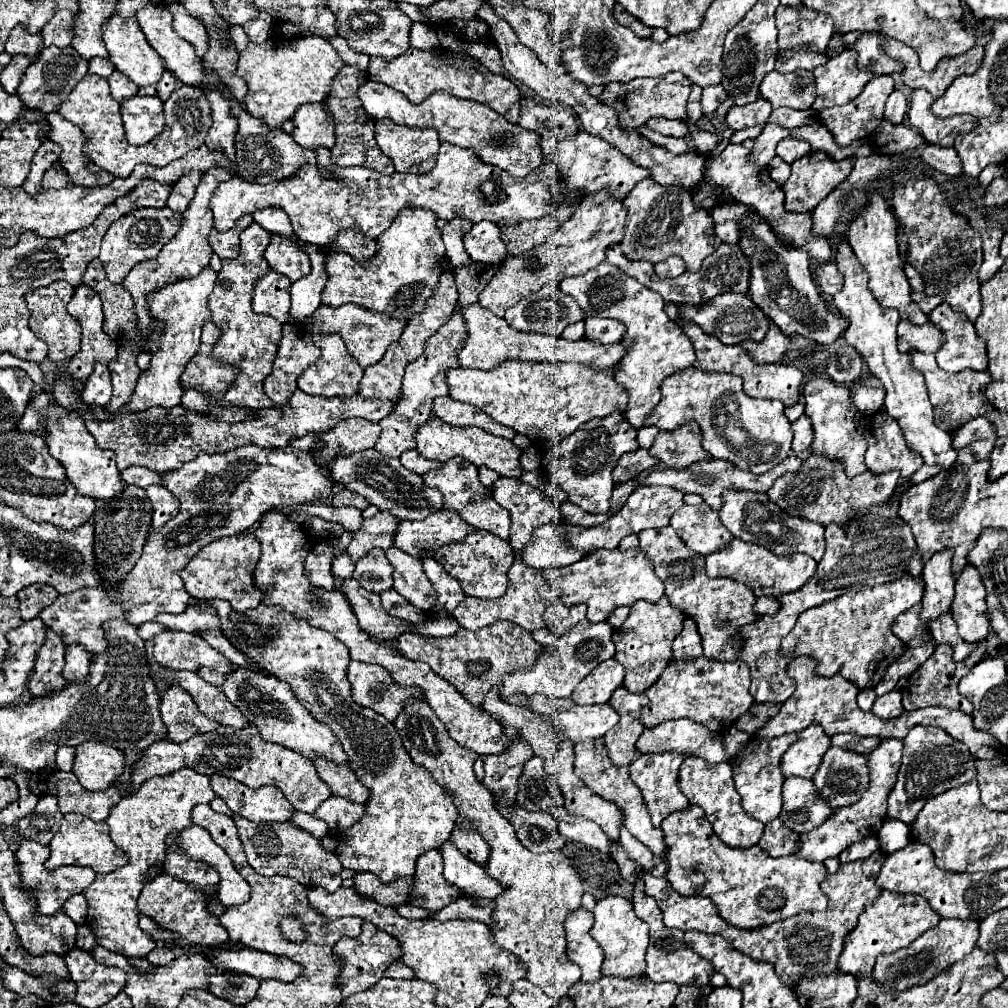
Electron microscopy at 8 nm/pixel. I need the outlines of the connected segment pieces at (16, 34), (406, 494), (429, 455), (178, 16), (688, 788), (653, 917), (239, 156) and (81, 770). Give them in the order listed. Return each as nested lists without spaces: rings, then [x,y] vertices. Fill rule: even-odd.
[[[16,27],[6,43],[8,55],[26,55],[28,59],[36,59],[42,51],[42,35],[30,35],[24,27]]]
[[[376,449],[358,451],[346,457],[336,457],[330,463],[330,473],[336,483],[342,483],[346,489],[362,495],[368,503],[376,505],[380,511],[392,513],[396,519],[426,519],[428,515],[442,509],[442,493],[438,489],[430,489],[424,485],[422,477],[408,471],[400,459],[386,457]]]
[[[438,417],[428,419],[428,423],[424,427],[420,427],[420,431],[416,433],[416,451],[420,451],[420,455],[424,455],[426,459],[440,461],[440,463],[460,455],[460,457],[468,459],[470,463],[474,463],[476,467],[488,467],[488,469],[498,471],[502,477],[518,477],[522,473],[520,449],[516,449],[512,441],[484,433],[476,427],[458,429],[458,427],[452,427],[444,421],[440,421]]]
[[[174,3],[168,9],[174,15],[174,23],[172,23],[174,31],[182,39],[190,41],[194,45],[194,49],[196,49],[196,55],[202,59],[202,55],[208,51],[208,33],[204,29],[204,25],[198,19],[194,19],[192,15],[188,15],[184,11],[184,7],[180,7],[180,3]]]
[[[686,757],[680,767],[680,791],[688,797],[690,805],[698,805],[704,809],[706,819],[710,821],[714,833],[730,847],[752,847],[758,843],[764,831],[764,823],[746,815],[740,805],[740,795],[734,789],[732,769],[728,763],[706,763],[700,757]]]
[[[636,877],[636,881],[634,881],[632,905],[634,905],[636,915],[650,925],[650,945],[648,945],[648,953],[646,953],[646,977],[656,983],[672,981],[676,985],[696,985],[696,987],[710,985],[710,979],[716,973],[712,963],[708,963],[708,959],[702,959],[700,955],[696,955],[696,951],[688,949],[688,943],[684,941],[684,931],[672,931],[672,929],[664,927],[660,909],[656,907],[656,901],[644,893],[644,881],[640,877]]]
[[[234,105],[232,107],[232,115],[236,115],[238,119],[238,135],[236,135],[236,161],[238,161],[238,175],[240,179],[244,181],[250,181],[250,183],[278,183],[278,181],[284,181],[292,175],[296,175],[304,165],[314,165],[318,167],[316,163],[316,155],[312,149],[304,149],[300,147],[288,133],[284,133],[282,129],[268,129],[264,127],[264,123],[260,119],[254,119],[246,109],[242,109],[240,105]]]
[[[82,743],[76,751],[76,763],[72,773],[80,779],[80,785],[88,791],[108,789],[124,771],[124,753],[104,743]]]

